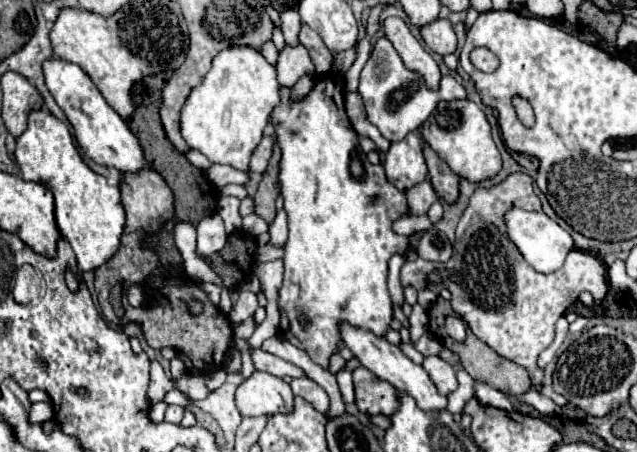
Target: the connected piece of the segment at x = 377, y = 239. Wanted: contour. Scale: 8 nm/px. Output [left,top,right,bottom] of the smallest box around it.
[272,76,410,370]

